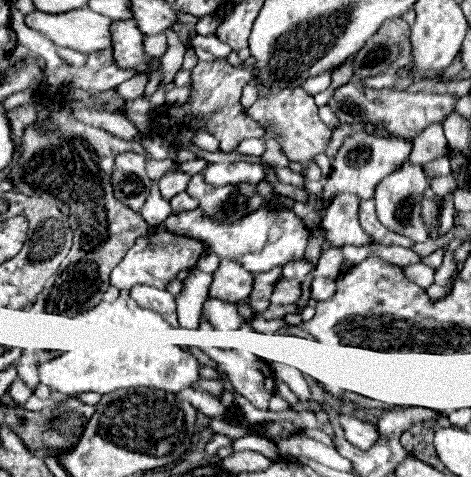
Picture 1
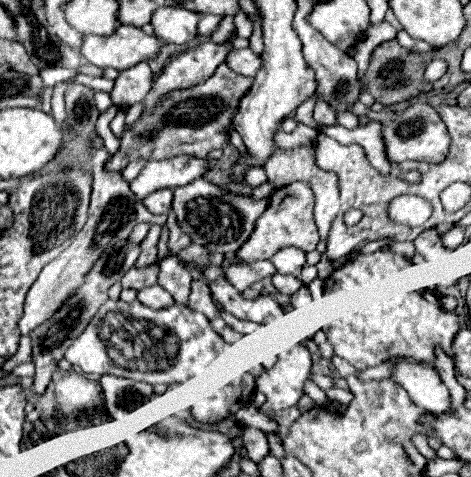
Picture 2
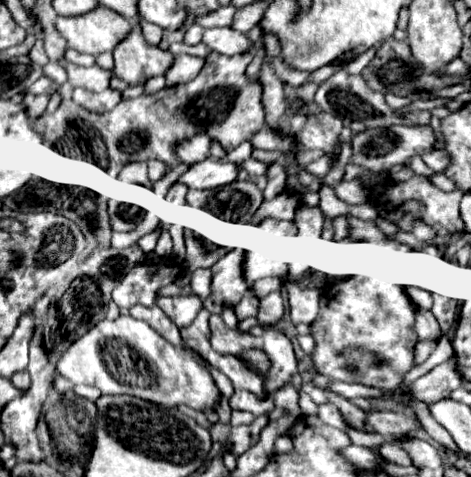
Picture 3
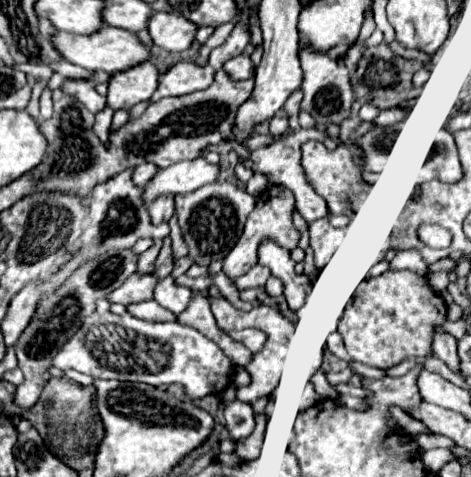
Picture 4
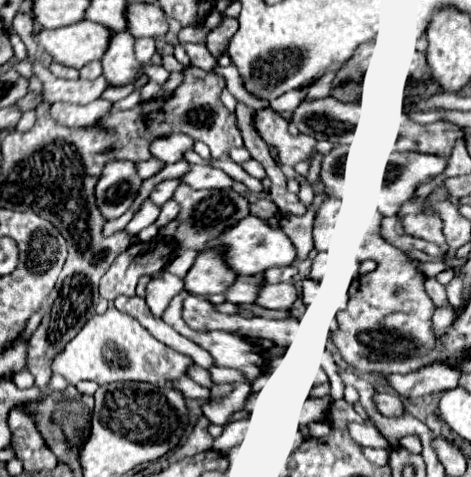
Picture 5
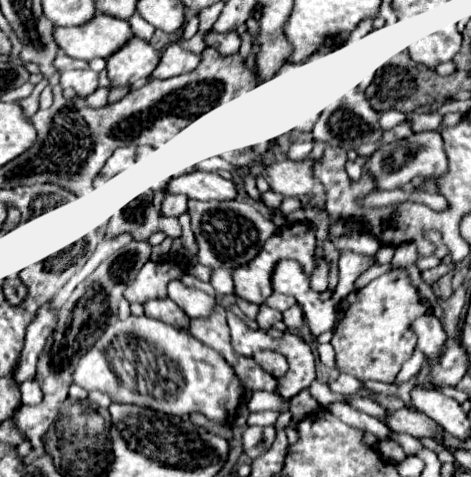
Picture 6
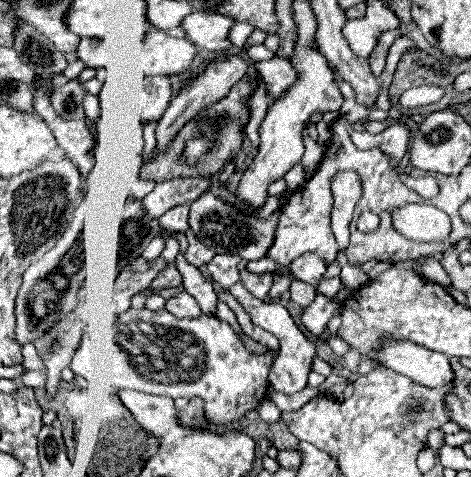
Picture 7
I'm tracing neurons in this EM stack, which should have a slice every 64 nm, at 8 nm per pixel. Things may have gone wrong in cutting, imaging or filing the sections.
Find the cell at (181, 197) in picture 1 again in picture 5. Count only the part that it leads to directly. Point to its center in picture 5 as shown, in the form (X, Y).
(170, 210)

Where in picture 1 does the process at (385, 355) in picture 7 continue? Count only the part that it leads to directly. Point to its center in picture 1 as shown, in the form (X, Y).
(460, 451)

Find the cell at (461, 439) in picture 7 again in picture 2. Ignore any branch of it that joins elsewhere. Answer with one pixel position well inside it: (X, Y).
(436, 468)

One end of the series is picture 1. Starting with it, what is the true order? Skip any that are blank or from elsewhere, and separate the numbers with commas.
1, 5, 3, 6, 4, 2, 7

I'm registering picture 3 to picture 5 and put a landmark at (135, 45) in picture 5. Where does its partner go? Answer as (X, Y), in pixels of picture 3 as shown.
(141, 32)

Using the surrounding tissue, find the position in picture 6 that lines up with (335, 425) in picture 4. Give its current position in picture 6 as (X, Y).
(331, 432)

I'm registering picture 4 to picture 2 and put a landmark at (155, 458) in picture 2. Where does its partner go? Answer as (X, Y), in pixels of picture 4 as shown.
(143, 438)

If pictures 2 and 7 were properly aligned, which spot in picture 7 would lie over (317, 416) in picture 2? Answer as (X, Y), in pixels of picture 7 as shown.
(322, 401)

